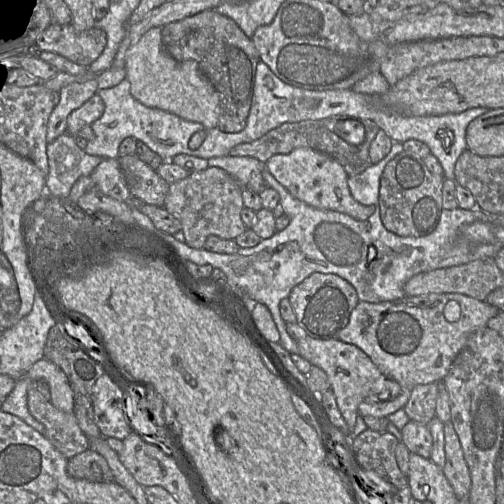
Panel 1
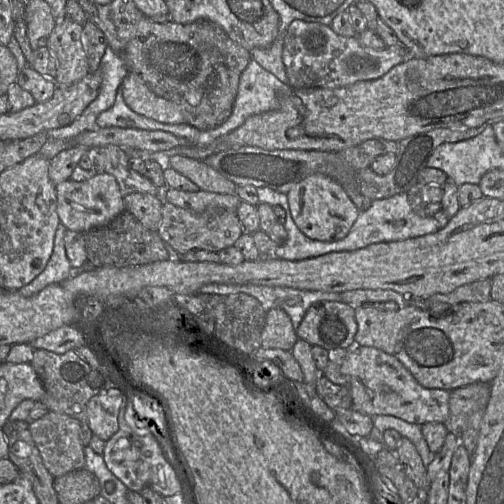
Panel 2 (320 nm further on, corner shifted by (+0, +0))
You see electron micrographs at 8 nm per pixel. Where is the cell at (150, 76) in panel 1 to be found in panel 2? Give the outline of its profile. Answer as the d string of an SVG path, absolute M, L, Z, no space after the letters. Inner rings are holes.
M129 71L121 87L125 103L136 113L162 123L186 122L180 108L152 92L138 74Z

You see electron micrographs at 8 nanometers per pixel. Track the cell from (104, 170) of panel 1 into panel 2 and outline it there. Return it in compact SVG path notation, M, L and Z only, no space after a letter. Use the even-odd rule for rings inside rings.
M99 172L83 181L71 179L55 185L57 213L66 229L85 232L108 223L125 210L124 197L116 178L109 173Z

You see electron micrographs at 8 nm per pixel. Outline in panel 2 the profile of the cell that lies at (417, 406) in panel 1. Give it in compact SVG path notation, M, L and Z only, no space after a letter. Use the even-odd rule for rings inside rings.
M477 382L450 391L449 418L444 425L460 437L469 416L485 409L490 399L490 383Z

